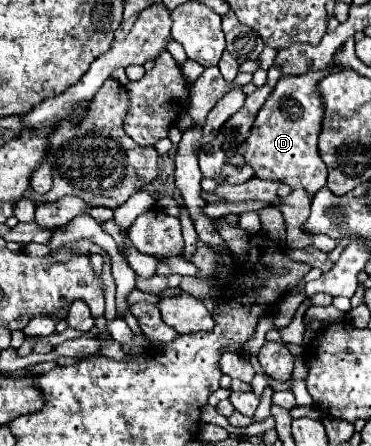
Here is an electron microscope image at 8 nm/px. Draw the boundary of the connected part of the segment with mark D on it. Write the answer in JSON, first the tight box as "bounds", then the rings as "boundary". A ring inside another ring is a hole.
{"bounds":[240,73,326,195],"boundary":[[[324,73],[282,77],[272,95],[258,111],[250,137],[240,147],[240,153],[244,155],[248,165],[252,165],[256,177],[282,181],[292,189],[302,187],[310,195],[326,185],[326,165],[316,149],[324,111],[320,105],[320,97],[316,97],[316,81],[320,81],[320,77],[324,77]]]}

